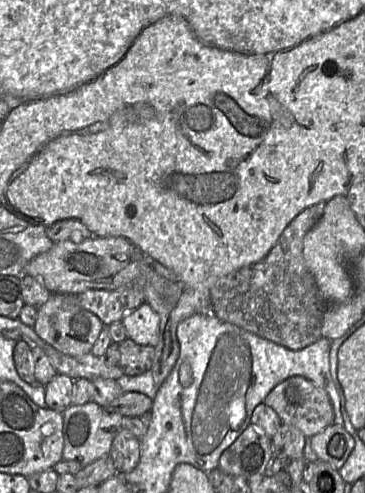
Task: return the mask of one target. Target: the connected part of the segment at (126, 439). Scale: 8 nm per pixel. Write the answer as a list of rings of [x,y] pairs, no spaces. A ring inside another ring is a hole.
[[[123,430],[113,439],[110,457],[118,474],[133,471],[141,457],[141,440],[129,430]]]

